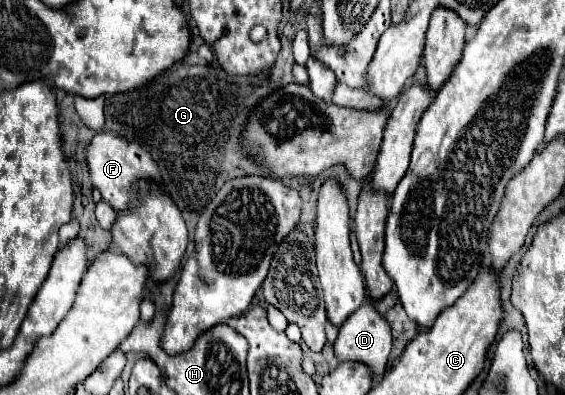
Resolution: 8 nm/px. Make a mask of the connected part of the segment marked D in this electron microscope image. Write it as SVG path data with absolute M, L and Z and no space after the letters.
M364 303L362 309L354 311L354 315L350 315L346 319L346 323L340 327L338 339L334 343L334 353L336 353L338 361L358 361L358 363L366 363L374 371L374 379L380 377L386 371L386 363L388 363L390 349L392 349L390 325L386 323L386 319L370 303Z

